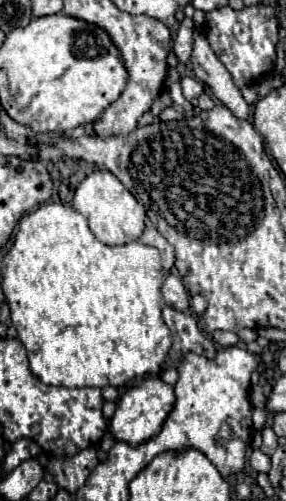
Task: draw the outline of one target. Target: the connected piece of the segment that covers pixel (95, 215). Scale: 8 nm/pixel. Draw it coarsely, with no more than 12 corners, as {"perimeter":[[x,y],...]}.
{"perimeter":[[108,170],[76,188],[72,208],[108,246],[144,232],[146,210]]}

